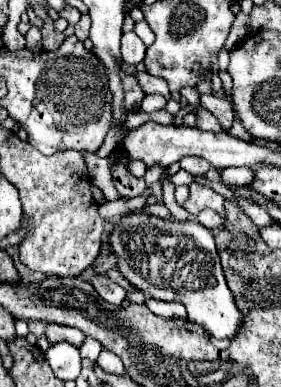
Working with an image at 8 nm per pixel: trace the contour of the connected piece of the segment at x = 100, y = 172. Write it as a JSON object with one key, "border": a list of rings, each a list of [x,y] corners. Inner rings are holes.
{"border":[[[84,153],[84,157],[88,161],[94,185],[102,189],[102,193],[106,195],[108,201],[120,199],[120,195],[118,195],[118,191],[114,187],[114,181],[112,181],[112,163],[110,163],[110,159],[100,159],[94,153]]]}

